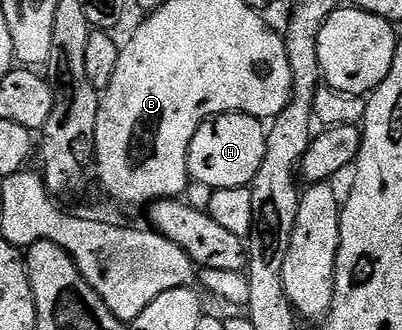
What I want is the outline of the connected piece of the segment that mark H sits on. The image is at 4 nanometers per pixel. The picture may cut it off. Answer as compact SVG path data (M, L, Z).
M218 114L217 117L208 119L197 129L189 145L189 173L192 181L207 184L213 191L249 186L255 172L259 172L259 164L263 164L266 133L262 119L252 118L250 114Z

